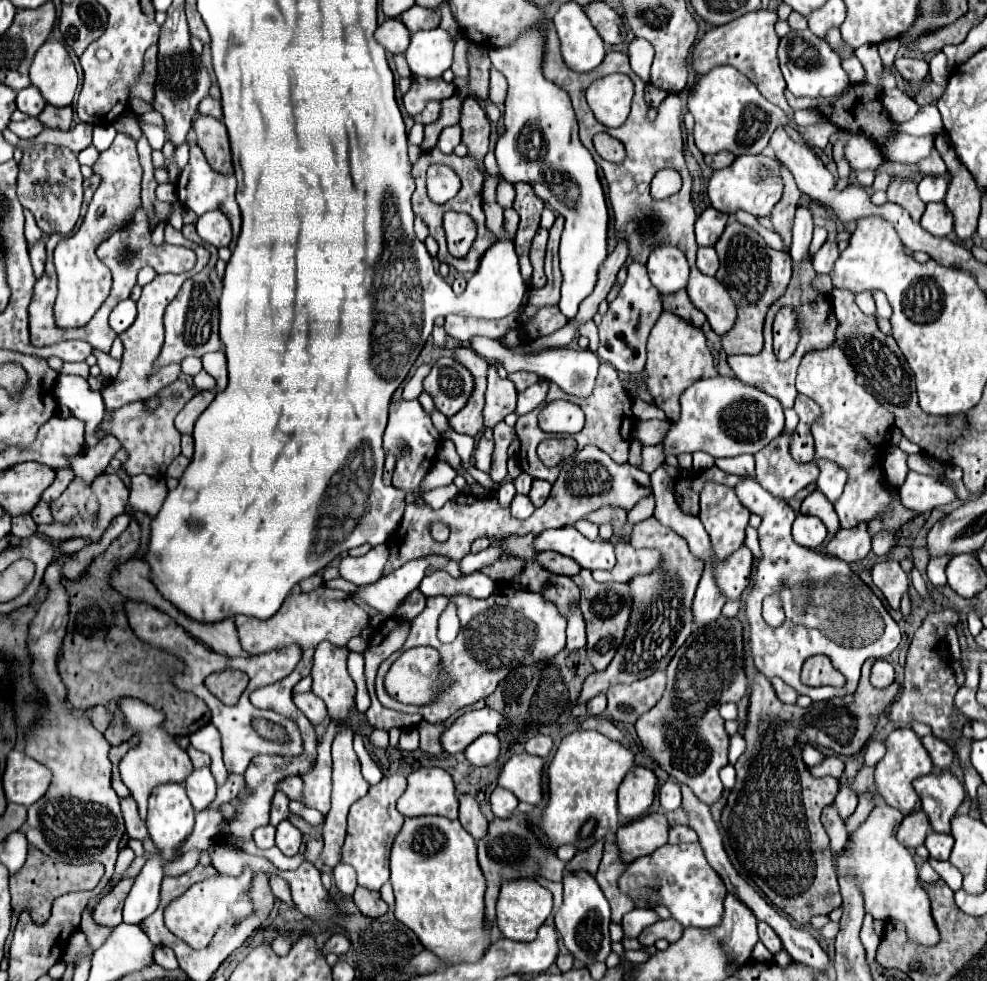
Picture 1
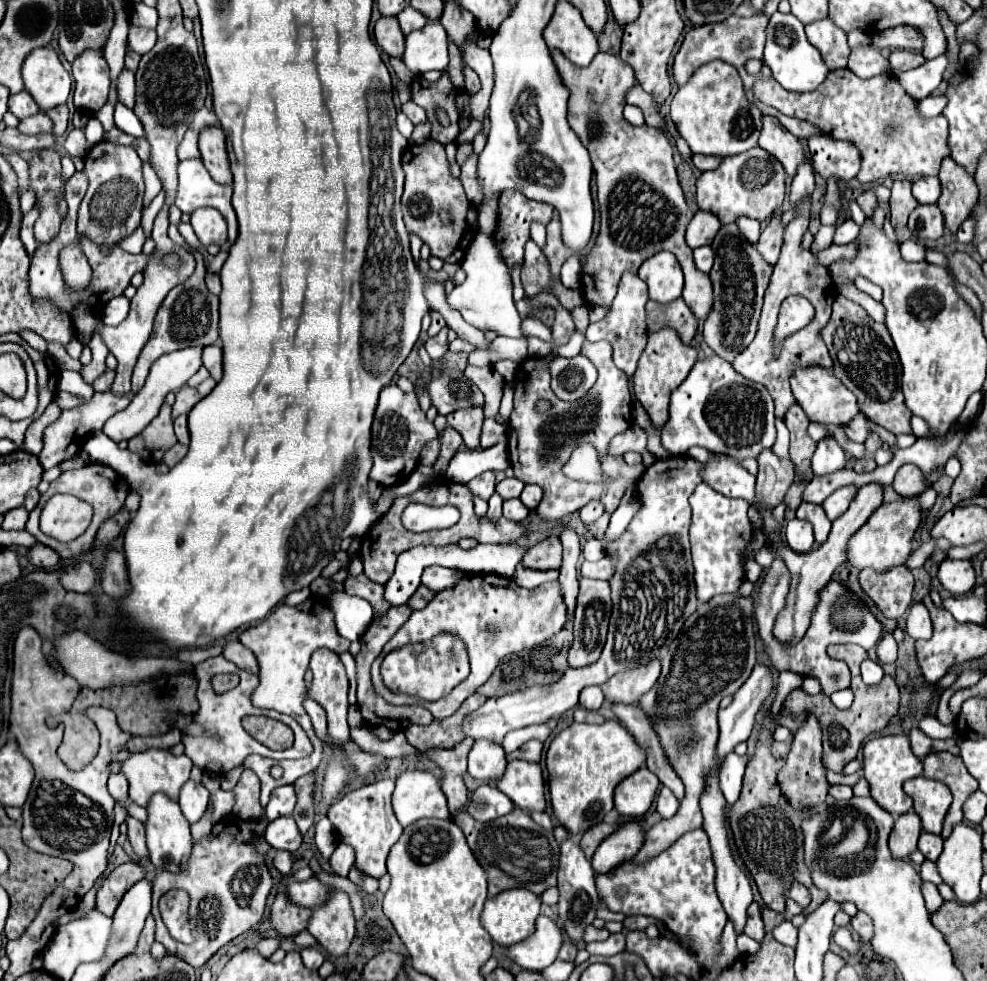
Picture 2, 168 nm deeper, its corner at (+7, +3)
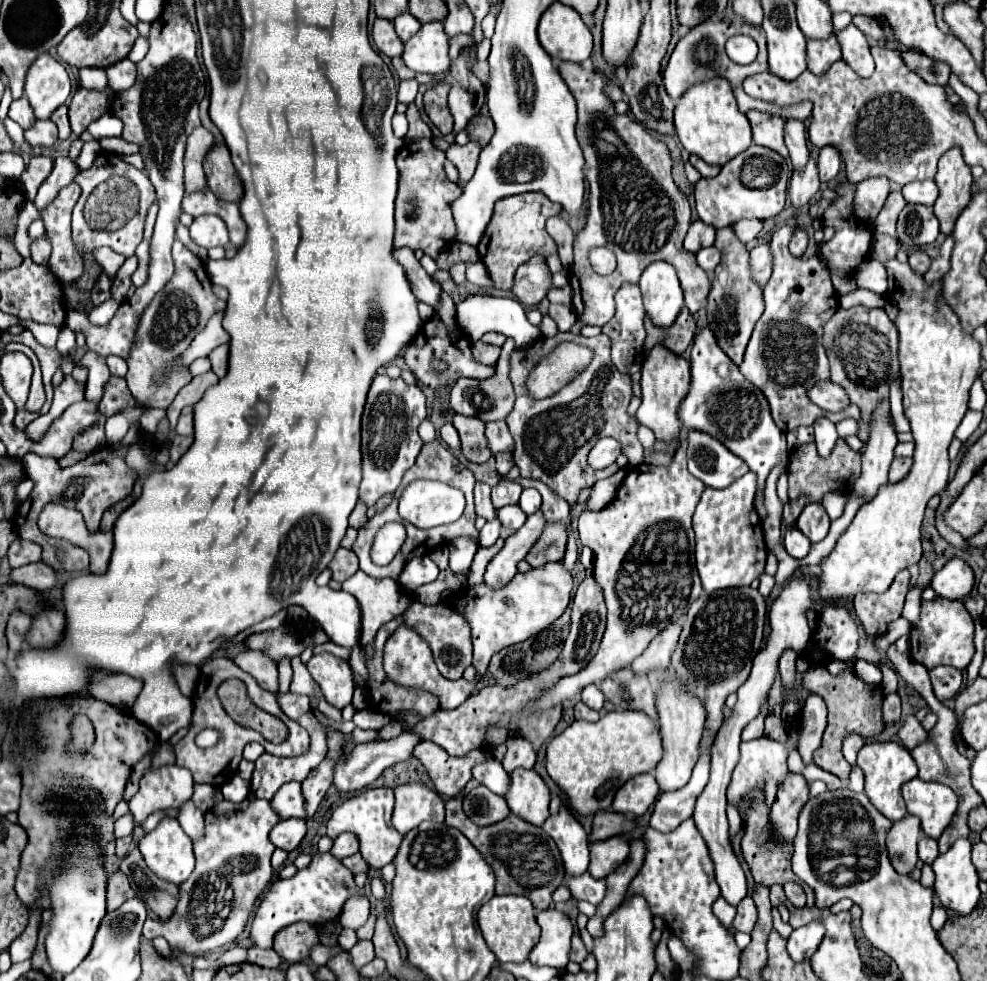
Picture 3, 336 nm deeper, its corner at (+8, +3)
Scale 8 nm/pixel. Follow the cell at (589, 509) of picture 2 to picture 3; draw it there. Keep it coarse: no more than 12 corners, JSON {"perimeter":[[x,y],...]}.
{"perimeter":[[623,468],[598,480],[586,508],[598,512],[614,500],[627,474]]}

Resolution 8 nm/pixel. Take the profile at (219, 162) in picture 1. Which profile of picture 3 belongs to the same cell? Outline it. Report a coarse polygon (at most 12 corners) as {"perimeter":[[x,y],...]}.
{"perimeter":[[214,144],[204,158],[210,190],[238,202],[244,188],[226,144]]}

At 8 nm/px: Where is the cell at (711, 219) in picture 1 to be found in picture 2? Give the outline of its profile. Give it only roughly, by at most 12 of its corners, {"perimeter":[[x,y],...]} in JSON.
{"perimeter":[[699,210],[687,226],[687,246],[711,244],[721,222]]}

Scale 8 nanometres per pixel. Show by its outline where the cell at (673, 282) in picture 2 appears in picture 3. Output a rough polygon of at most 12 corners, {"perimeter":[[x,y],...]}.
{"perimeter":[[662,260],[642,272],[646,314],[668,328],[684,306],[674,266]]}

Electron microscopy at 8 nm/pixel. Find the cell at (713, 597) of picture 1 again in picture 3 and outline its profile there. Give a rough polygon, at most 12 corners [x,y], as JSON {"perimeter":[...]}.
{"perimeter":[[756,474],[706,488],[694,512],[706,592],[750,586],[766,542]]}

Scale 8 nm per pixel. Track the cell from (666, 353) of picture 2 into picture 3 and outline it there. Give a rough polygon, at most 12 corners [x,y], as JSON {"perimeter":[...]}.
{"perimeter":[[654,346],[642,364],[636,420],[658,440],[680,432],[690,364]]}

